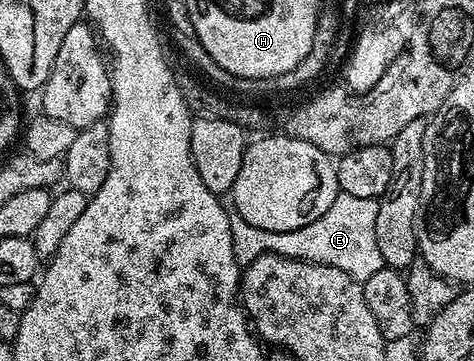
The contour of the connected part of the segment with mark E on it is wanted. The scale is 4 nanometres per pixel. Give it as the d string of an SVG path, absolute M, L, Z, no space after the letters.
M341 191L335 197L331 209L327 209L327 213L323 213L323 217L319 217L319 221L311 221L311 225L303 225L303 229L295 229L294 231L284 233L259 229L255 225L243 221L243 217L233 213L229 217L233 252L238 264L241 265L248 265L248 263L255 261L260 255L283 252L287 259L306 259L308 263L331 265L332 267L343 269L343 273L347 273L353 279L364 281L367 277L371 277L371 273L379 273L379 269L385 266L383 257L379 253L379 241L375 241L376 216L377 200L368 199L367 197L351 197L351 193L346 191Z

